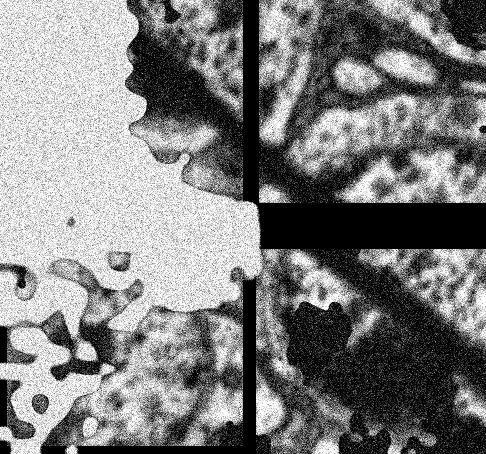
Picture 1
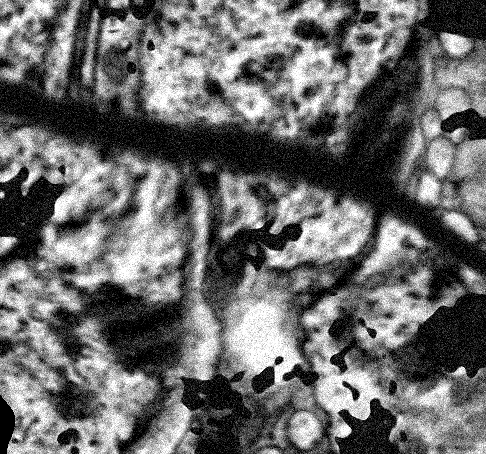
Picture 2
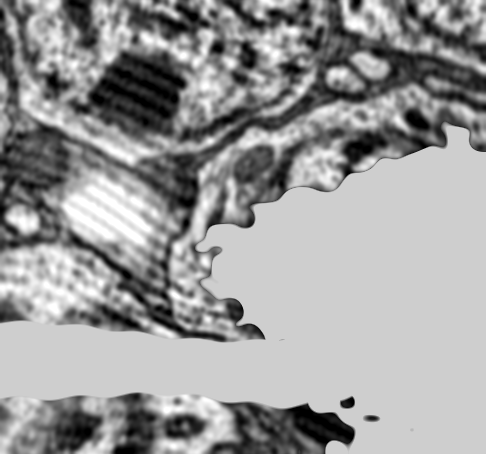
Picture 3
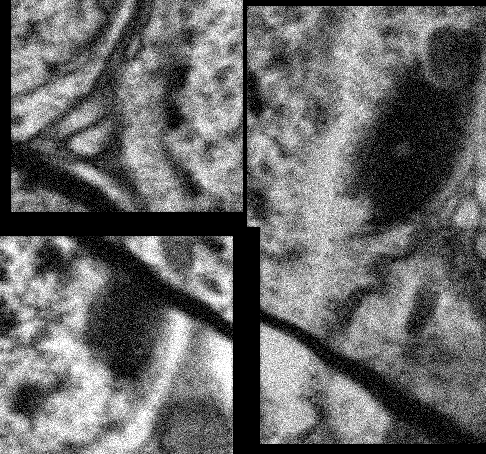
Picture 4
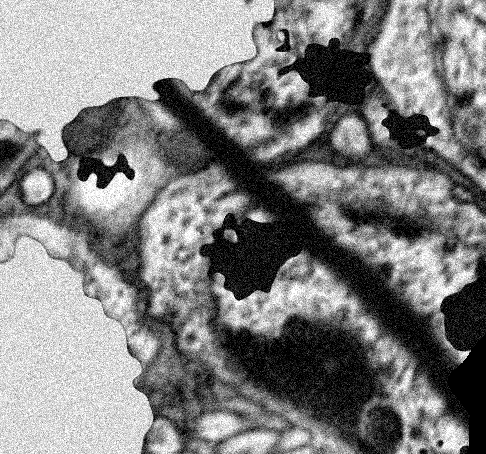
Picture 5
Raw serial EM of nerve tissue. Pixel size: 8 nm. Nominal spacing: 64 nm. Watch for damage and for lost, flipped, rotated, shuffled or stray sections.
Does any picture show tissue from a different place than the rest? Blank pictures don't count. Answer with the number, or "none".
none

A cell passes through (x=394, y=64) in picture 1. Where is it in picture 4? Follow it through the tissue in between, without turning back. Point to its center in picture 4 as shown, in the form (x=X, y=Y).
(x=86, y=114)

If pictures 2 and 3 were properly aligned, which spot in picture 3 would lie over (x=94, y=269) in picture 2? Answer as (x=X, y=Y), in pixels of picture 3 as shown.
(x=209, y=68)

